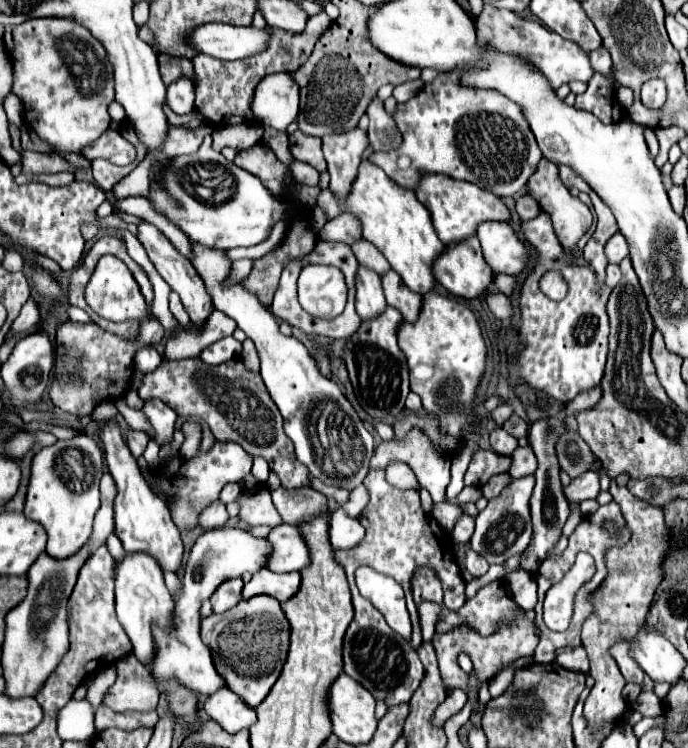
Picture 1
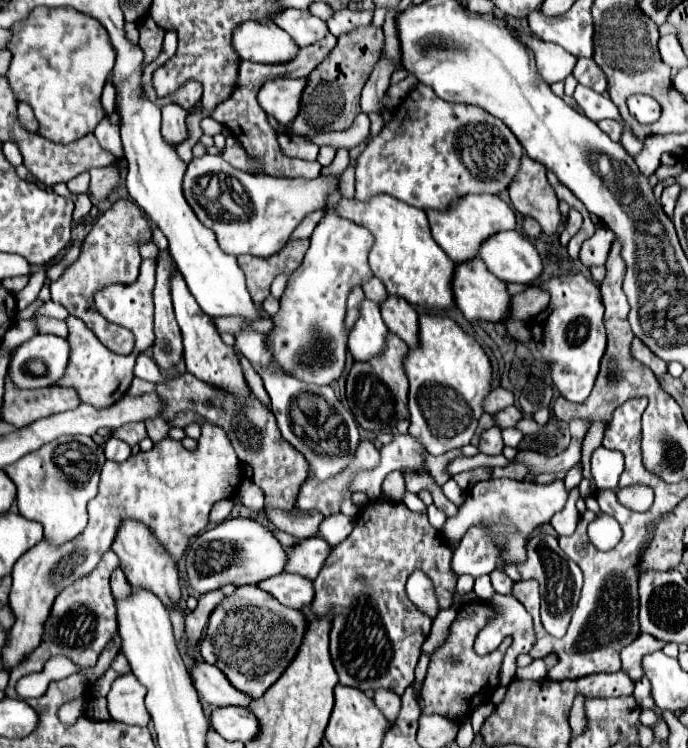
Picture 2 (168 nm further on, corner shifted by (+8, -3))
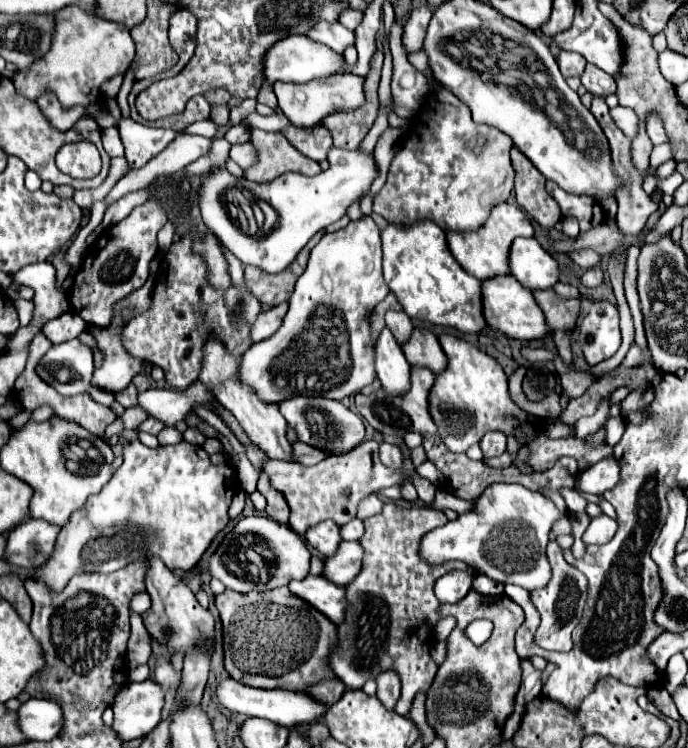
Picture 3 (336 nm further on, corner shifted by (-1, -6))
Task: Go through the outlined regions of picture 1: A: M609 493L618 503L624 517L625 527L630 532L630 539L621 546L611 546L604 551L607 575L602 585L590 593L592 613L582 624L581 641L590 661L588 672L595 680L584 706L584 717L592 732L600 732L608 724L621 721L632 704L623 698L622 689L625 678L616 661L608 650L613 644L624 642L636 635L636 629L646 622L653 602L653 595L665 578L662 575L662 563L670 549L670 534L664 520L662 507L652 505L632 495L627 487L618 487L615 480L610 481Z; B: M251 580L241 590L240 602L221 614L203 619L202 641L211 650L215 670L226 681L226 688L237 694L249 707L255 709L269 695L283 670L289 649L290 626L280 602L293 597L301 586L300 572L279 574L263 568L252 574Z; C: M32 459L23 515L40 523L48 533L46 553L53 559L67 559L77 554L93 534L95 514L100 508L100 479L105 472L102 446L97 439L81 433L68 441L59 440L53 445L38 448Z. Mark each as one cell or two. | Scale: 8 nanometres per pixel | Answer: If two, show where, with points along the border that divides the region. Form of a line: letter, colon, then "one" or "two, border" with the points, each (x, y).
A: one
B: two, border (240, 600), (246, 600), (256, 594), (269, 594), (279, 602)
C: one

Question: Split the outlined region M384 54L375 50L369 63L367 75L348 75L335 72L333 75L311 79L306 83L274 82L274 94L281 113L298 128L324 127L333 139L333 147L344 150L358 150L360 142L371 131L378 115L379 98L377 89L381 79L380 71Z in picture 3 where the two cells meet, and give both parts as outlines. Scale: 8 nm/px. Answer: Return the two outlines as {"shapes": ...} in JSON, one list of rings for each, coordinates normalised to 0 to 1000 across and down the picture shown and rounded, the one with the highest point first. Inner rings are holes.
{"shapes":[[[[545,67],[533,100],[528,102],[531,135],[525,143],[516,144],[513,148],[481,150],[465,163],[464,168],[478,175],[484,186],[484,197],[520,201],[523,190],[539,175],[552,140],[548,119],[551,119],[557,82],[555,68]]],[[[487,96],[484,100],[452,106],[445,111],[398,110],[398,126],[408,151],[433,171],[464,168],[481,150],[513,148],[529,139],[528,103]]]]}

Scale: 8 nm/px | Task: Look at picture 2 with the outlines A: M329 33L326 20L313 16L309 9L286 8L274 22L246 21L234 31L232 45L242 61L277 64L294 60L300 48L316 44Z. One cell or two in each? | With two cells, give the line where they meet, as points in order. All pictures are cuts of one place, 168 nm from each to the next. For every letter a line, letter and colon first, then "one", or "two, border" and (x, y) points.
A: two, border (273, 23), (278, 25), (300, 47)

